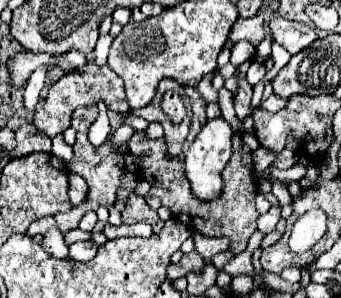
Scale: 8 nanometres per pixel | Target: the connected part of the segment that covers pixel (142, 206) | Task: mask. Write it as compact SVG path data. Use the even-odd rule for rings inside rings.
M136 192L128 194L126 206L122 210L122 220L124 220L124 224L134 224L134 222L144 220L144 222L148 222L152 226L154 232L162 230L162 226L164 226L164 222L158 218L158 214L154 210L150 210L146 200L142 196L138 196Z

